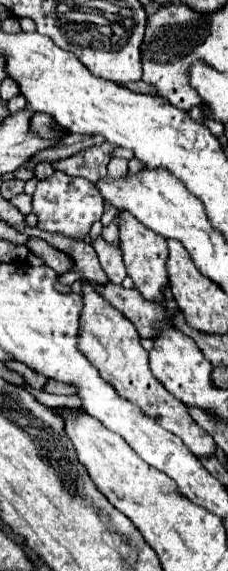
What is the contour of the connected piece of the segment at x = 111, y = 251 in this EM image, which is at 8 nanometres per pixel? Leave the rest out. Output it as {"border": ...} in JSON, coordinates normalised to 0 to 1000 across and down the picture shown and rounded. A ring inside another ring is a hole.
{"border":[[[434,415],[434,419],[408,419],[399,429],[417,433],[425,450],[434,450],[434,461],[443,461],[461,482],[478,485],[478,492],[531,496],[539,485],[557,482],[557,478],[548,478],[548,464],[539,464],[531,436],[522,436],[522,433],[496,433],[496,429],[478,429],[478,426],[461,426],[443,415]]]}

